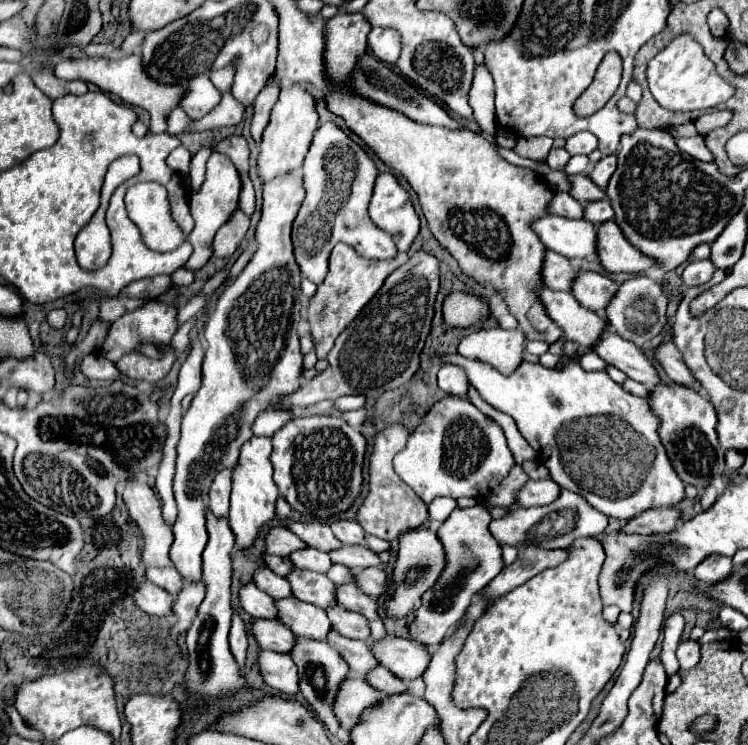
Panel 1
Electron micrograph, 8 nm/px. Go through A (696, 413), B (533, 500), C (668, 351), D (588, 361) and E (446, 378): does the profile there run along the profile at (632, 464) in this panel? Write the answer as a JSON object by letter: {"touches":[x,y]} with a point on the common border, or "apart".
{"A":{"touches":[662,443]},"B":{"touches":[556,482]},"C":"apart","D":{"touches":[589,370]},"E":{"touches":[460,368]}}

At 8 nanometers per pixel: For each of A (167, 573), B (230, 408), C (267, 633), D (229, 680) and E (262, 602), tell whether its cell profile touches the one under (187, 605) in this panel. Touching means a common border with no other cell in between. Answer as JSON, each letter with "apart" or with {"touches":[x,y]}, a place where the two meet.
{"A":{"touches":[180,590]},"B":{"touches":[192,582]},"C":"apart","D":{"touches":[199,606]},"E":"apart"}

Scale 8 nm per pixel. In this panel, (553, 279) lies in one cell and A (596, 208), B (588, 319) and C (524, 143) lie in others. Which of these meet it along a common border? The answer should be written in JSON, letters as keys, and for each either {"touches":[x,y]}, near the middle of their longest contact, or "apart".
{"A":"apart","B":{"touches":[557,289]},"C":"apart"}

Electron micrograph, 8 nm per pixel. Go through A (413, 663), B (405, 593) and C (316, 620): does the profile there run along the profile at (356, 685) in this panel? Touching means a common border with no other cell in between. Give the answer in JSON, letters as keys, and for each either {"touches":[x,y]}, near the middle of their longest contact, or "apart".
{"A":"apart","B":"apart","C":"apart"}

